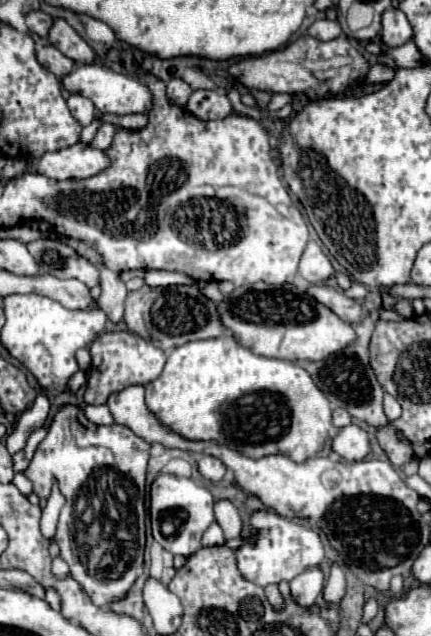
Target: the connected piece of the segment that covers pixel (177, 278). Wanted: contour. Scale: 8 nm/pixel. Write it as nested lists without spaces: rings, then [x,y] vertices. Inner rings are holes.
[[[146,270],[144,282],[148,286],[172,286],[172,284],[198,284],[194,278],[180,274],[180,272],[168,272],[168,270]]]

